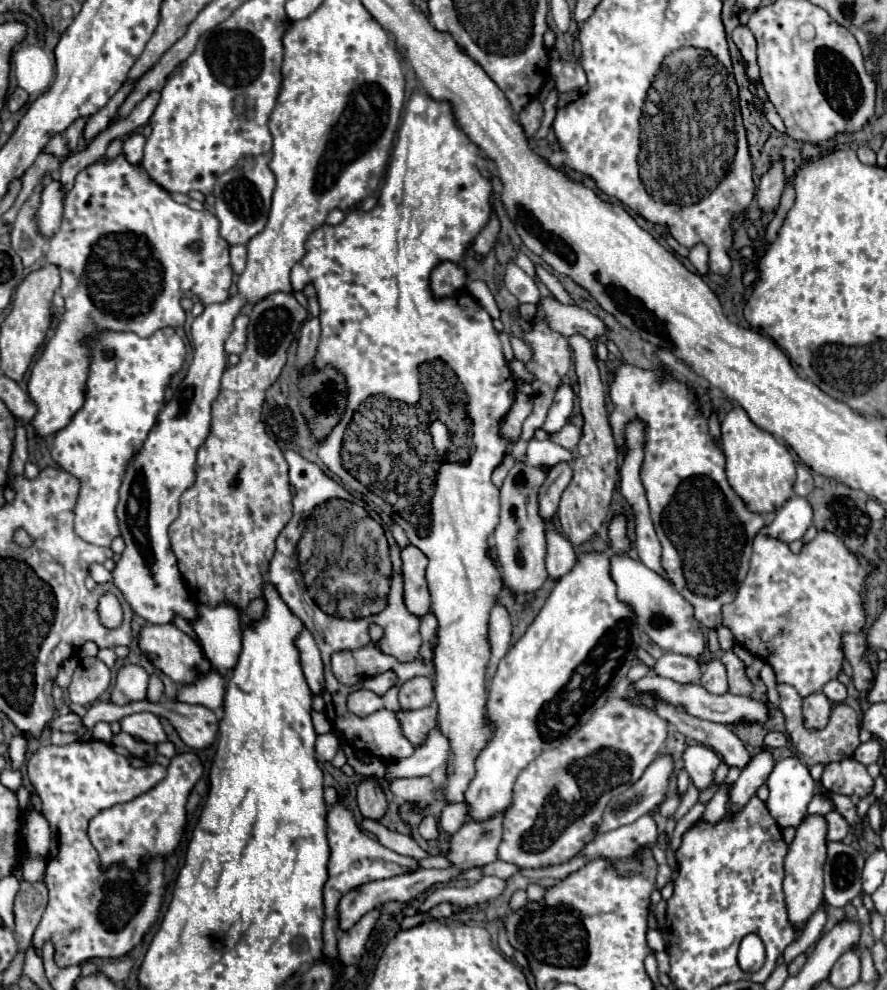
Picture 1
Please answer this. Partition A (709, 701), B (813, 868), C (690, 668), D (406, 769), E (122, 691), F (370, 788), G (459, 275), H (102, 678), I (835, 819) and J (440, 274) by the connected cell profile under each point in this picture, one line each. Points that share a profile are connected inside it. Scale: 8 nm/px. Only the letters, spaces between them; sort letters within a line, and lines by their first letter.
A
B
C
D
E
F
G J
H
I

